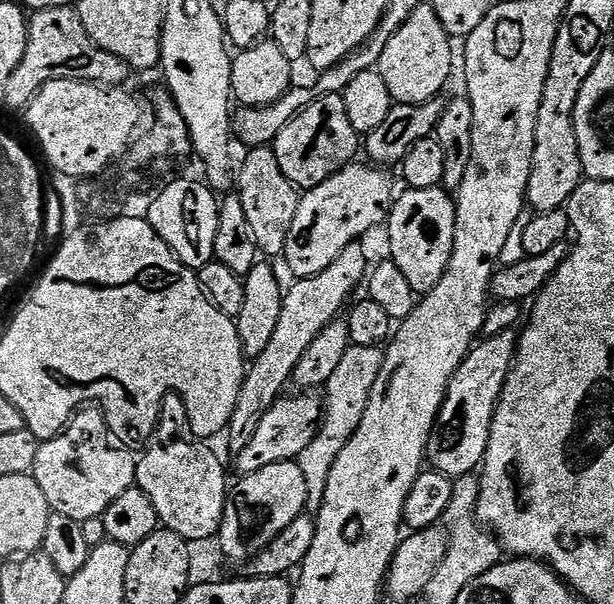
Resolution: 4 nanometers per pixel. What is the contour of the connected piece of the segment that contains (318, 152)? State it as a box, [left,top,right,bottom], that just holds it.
[272,95,360,189]

